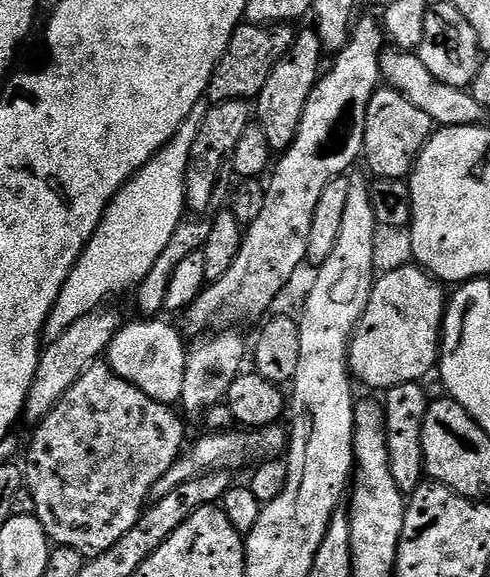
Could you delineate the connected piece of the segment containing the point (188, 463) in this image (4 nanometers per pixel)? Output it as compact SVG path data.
M276 424L254 431L234 430L204 433L205 436L195 441L192 445L190 443L180 453L180 458L170 466L169 471L165 472L165 475L161 476L161 479L153 484L147 497L148 503L153 503L169 496L169 493L173 492L173 489L187 480L195 479L199 475L210 473L216 469L222 469L233 458L243 456L247 453L257 454L259 452L263 453L263 456L280 455L286 449L289 441L286 429L284 427L282 429L281 427L282 425Z

